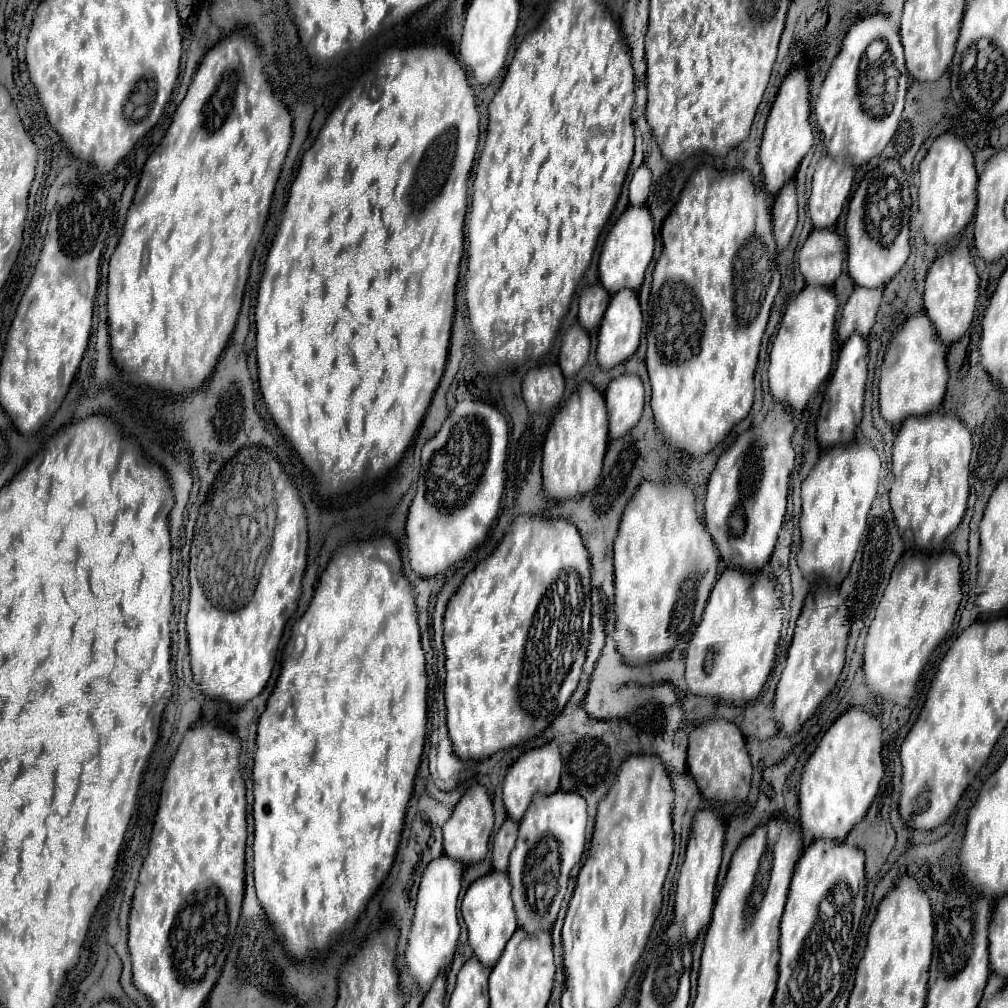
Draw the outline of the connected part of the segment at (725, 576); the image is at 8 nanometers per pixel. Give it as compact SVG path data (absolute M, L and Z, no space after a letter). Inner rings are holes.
M725 570L717 580L703 620L687 648L687 686L691 692L711 696L735 706L757 700L775 662L781 632L781 592L763 572L745 574Z

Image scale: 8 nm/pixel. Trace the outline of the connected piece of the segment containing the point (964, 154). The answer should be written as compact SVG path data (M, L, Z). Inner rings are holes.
M943 134L933 142L933 146L929 148L927 156L919 166L919 210L925 216L921 226L925 240L933 246L949 246L973 218L975 206L977 206L977 170L975 170L973 154L961 138L953 134Z

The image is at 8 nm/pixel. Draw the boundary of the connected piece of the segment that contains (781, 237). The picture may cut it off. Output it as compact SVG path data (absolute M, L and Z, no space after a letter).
M791 180L781 188L773 206L773 234L779 252L783 252L789 246L795 226L797 226L797 192L795 182Z

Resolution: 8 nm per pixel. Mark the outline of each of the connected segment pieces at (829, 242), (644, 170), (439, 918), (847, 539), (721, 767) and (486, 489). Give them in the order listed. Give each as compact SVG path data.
M813 230L799 252L799 270L811 286L831 288L843 270L843 240L829 230Z
M643 164L643 166L637 168L637 172L631 178L629 202L633 206L643 206L647 196L649 196L649 186L651 186L651 174L649 174L649 168Z
M441 856L425 868L419 884L417 894L417 906L413 914L413 924L409 930L407 950L405 950L405 962L407 972L413 976L413 980L419 984L421 992L427 994L431 984L441 972L447 972L451 968L457 942L459 942L459 920L457 920L457 896L461 890L461 878L463 878L463 864Z
M851 442L823 452L801 488L801 548L797 566L807 578L825 580L837 588L851 570L867 530L871 502L879 488L881 460L871 442Z
M715 720L697 726L689 736L689 754L687 754L689 774L697 782L705 798L717 802L737 802L743 804L751 790L753 764L745 746L741 730L727 720Z
M461 400L443 422L437 436L423 446L421 478L417 482L417 494L411 502L405 528L411 568L419 576L427 578L443 574L487 538L487 532L499 514L501 496L505 488L503 466L507 460L507 444L509 444L509 426L505 416L495 406L479 400Z

